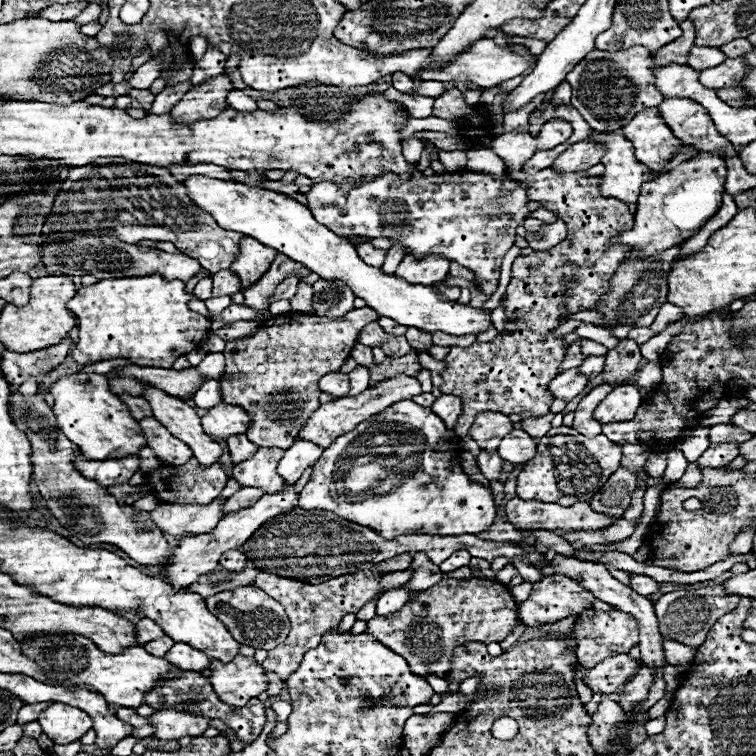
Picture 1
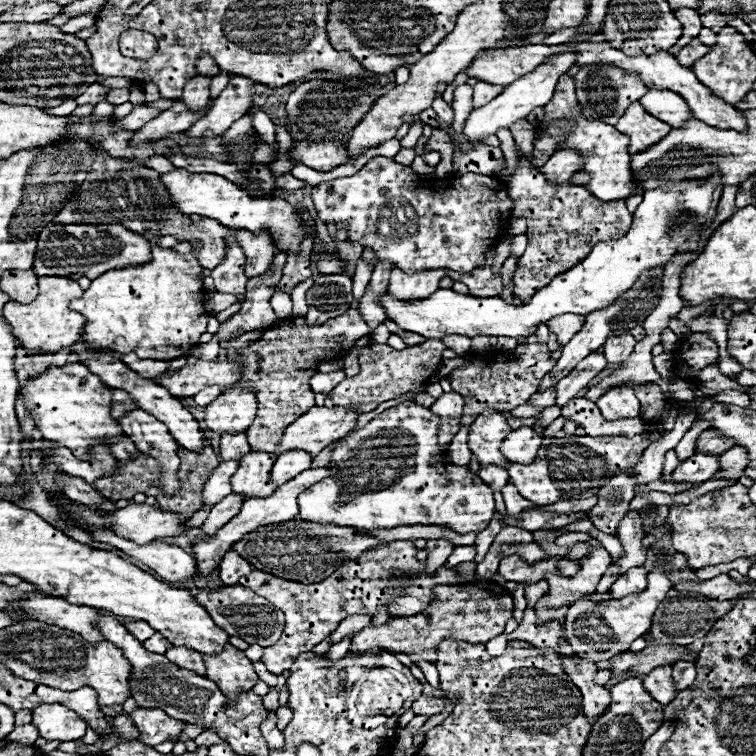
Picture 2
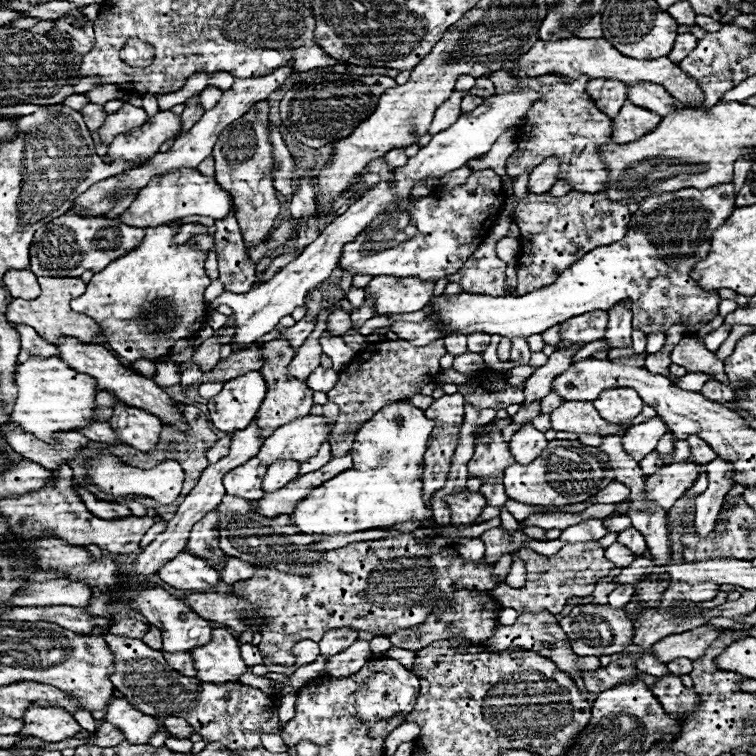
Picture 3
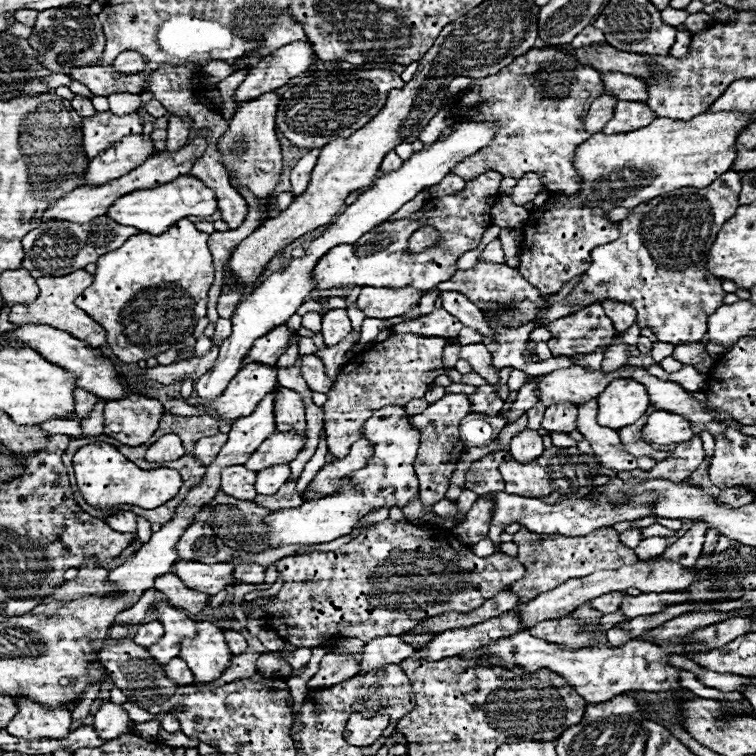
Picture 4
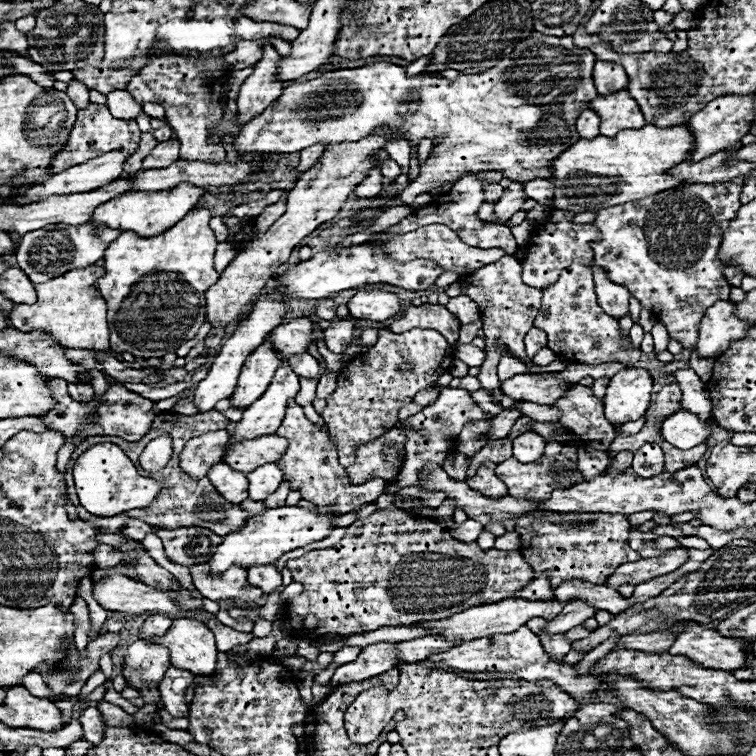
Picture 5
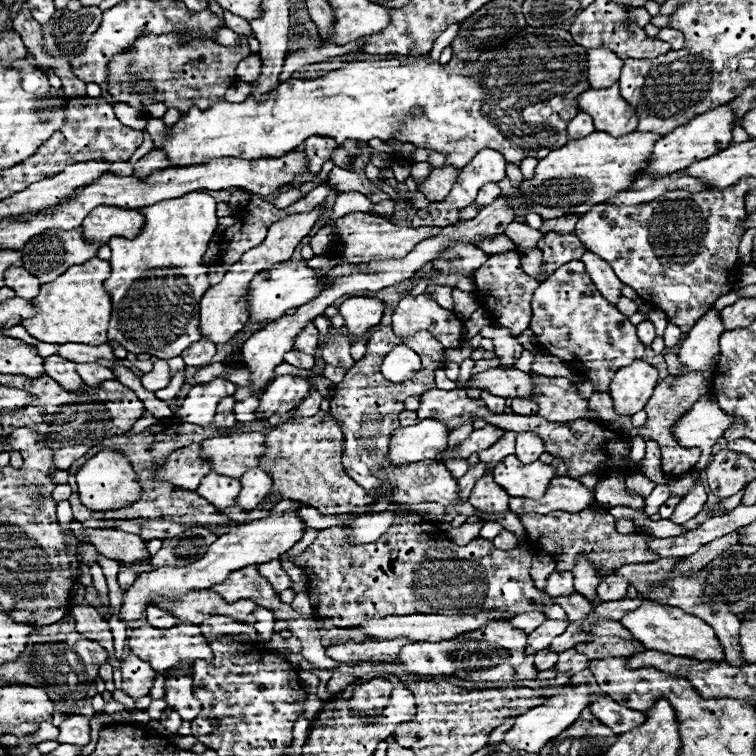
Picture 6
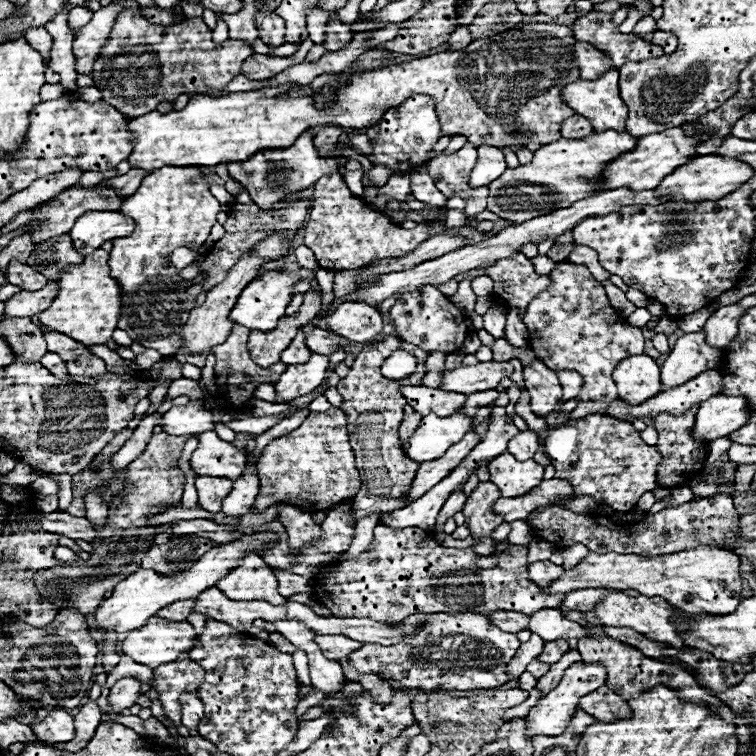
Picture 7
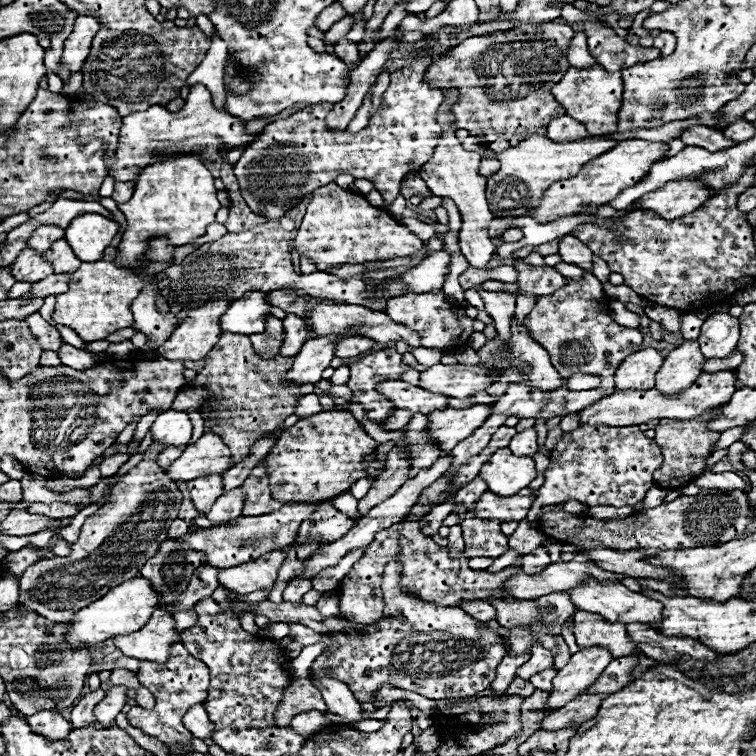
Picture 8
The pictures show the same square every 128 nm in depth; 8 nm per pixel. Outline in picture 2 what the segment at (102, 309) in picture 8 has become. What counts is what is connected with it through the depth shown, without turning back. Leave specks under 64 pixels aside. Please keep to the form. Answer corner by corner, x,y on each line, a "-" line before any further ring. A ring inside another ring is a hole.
40,276
38,288
40,288
40,294
36,296
34,302
30,304
10,302
4,308
4,318
10,324
10,330
18,340
18,344
28,350
44,350
44,352
62,350
64,346
76,344
82,336
84,316
70,310
68,302
82,296
84,290
78,286
76,280
70,280
64,276

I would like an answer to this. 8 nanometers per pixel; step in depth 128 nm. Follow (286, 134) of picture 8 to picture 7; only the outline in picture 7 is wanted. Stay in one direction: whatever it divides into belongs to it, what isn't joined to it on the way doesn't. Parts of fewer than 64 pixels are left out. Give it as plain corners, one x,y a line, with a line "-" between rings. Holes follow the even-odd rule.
412,96
402,106
388,110
380,120
378,140
372,144
374,154
368,156
376,166
390,168
392,172
410,172
418,164
430,158
432,146
440,138
440,122
434,112
434,102
430,96
-
304,132
294,142
294,146
290,146
286,150
266,150
266,152
254,154
250,160
228,164
228,176
234,178
236,182
240,182
242,188
248,190
252,200
264,210
272,210
274,208
272,204
282,202
292,192
300,192
304,188
314,186
318,178
328,176
330,172
336,172
336,170
338,170
336,158
320,158
318,156
316,148
312,146
310,132

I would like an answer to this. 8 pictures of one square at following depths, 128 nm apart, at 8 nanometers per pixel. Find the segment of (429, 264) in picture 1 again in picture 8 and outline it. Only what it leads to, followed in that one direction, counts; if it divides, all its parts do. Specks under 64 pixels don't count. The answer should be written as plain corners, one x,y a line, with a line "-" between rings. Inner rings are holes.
318,304
310,312
310,328
318,334
340,334
340,332
346,332
348,328
354,328
354,336
366,336
374,342
384,342
384,344
398,342
402,338
410,346
418,348
418,336
414,336
414,332
410,332
408,328
402,328
402,324
392,322
384,312
376,312
356,304

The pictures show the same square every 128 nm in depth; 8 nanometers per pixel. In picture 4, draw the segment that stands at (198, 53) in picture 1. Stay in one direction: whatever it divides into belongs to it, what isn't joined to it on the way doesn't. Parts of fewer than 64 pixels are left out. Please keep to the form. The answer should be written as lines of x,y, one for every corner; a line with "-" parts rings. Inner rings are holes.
238,70
238,72
230,74
228,78
224,78
222,82
218,82
218,90
220,90
222,102
224,102
224,118
228,122
232,120
232,114
234,114
234,88
238,88
238,84
242,84
246,74
248,74
248,70

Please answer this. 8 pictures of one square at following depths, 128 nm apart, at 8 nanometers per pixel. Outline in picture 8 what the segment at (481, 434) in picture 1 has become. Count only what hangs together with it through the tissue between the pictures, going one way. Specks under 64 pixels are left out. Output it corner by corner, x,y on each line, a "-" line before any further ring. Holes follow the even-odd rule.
468,512
460,526
464,530
464,554
468,558
498,558
508,550
508,538
502,534
498,520
478,520
472,512

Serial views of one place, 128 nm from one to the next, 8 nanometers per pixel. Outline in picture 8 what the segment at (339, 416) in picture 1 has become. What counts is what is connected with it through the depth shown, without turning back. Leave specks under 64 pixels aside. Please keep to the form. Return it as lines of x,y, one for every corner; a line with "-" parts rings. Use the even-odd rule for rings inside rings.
204,430
202,438
188,446
182,456
166,470
172,480
194,480
208,474
224,474
232,468
230,448
212,430

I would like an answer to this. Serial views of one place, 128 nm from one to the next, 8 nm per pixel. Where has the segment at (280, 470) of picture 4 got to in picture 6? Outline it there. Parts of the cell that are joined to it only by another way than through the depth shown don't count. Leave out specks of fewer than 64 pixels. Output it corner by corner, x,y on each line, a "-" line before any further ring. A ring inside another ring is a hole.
262,468
248,470
242,478
242,492
238,494
238,506
244,510
254,510
272,490
272,476

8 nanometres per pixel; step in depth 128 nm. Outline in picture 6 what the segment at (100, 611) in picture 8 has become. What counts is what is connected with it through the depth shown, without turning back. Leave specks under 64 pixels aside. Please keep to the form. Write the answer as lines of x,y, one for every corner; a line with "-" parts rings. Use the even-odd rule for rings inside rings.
282,512
282,514
254,520
250,524
236,524
230,532
218,536
218,540
210,546
210,552
202,560
196,560
194,564
188,564
182,568
162,566
162,568
156,568
152,572
144,572
142,576
138,576
136,582
124,594
124,604
120,608
120,620
124,620
124,622
138,620
142,616
146,604
154,596
178,596
178,594
190,592
190,590
206,590
206,588
226,580
226,576
238,568
270,562
270,560
282,556
284,552
288,552
296,542
300,542
306,528
308,526
296,512

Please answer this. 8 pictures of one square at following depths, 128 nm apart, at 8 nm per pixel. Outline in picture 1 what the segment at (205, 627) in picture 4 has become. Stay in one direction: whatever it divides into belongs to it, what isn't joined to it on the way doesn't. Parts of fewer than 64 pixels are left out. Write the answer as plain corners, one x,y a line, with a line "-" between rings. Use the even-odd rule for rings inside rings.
238,654
232,662
212,660
212,688
216,696
230,706
242,708
250,698
266,692
268,678
264,668
254,660

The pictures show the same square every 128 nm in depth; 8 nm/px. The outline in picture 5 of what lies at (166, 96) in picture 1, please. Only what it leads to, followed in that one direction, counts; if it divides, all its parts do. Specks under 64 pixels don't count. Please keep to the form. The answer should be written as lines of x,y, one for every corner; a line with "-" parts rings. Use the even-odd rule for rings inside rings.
88,104
88,108
78,110
78,118
76,118
76,124
72,128
70,140
64,146
64,150
54,158
54,162
48,170
52,174
62,172
74,164
82,164
94,156
102,156
102,154
118,150
118,148
134,154
138,148
138,142
140,142
140,130
136,126
136,120
120,120
120,118
114,118
106,106

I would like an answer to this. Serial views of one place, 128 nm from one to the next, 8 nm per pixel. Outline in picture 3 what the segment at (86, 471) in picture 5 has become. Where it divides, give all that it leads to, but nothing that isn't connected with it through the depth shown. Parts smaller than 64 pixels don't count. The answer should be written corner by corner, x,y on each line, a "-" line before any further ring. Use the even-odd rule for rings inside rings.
96,452
94,458
86,460
88,464
88,482
96,484
98,488
102,488
106,494
112,496
124,496
124,494
142,494
146,498
152,498
160,504
172,504
182,490
182,480
184,480
184,472
182,466
176,460
164,460
162,464
158,464
152,470
140,470
134,466
124,466
118,458
110,456
110,454
102,454

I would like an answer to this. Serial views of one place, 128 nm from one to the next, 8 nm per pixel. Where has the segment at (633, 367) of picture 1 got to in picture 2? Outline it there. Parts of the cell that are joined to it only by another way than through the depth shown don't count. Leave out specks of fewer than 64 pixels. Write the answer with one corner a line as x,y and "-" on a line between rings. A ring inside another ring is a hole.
626,332
622,336
610,336
604,344
604,356
606,356
608,364
622,364
632,354
634,346
636,346
636,340
630,332

